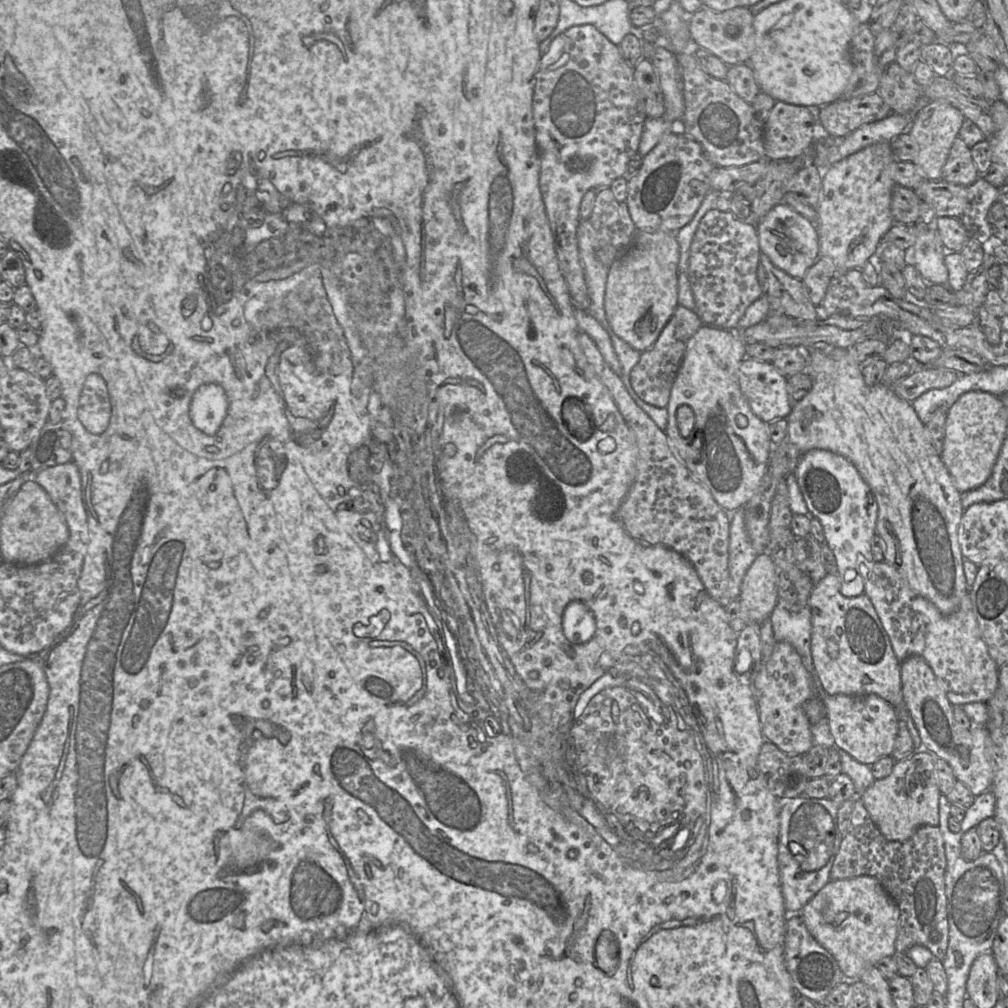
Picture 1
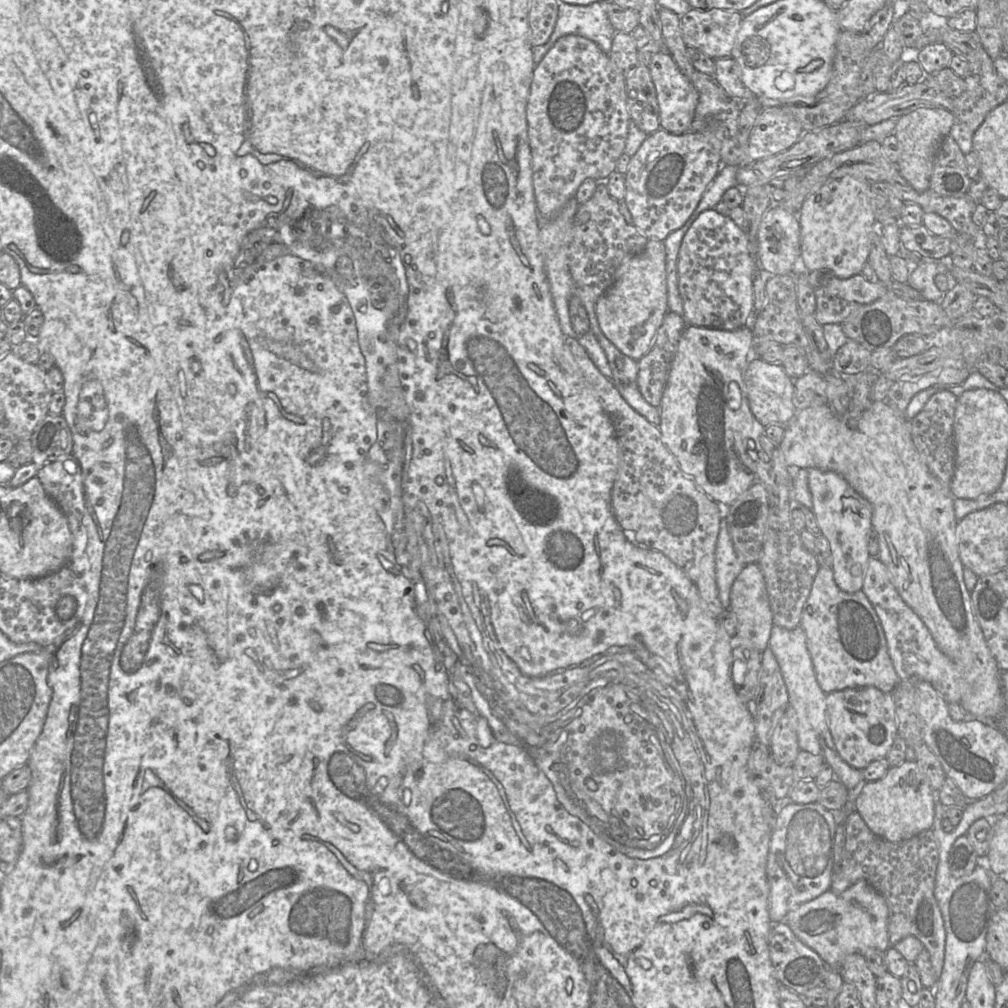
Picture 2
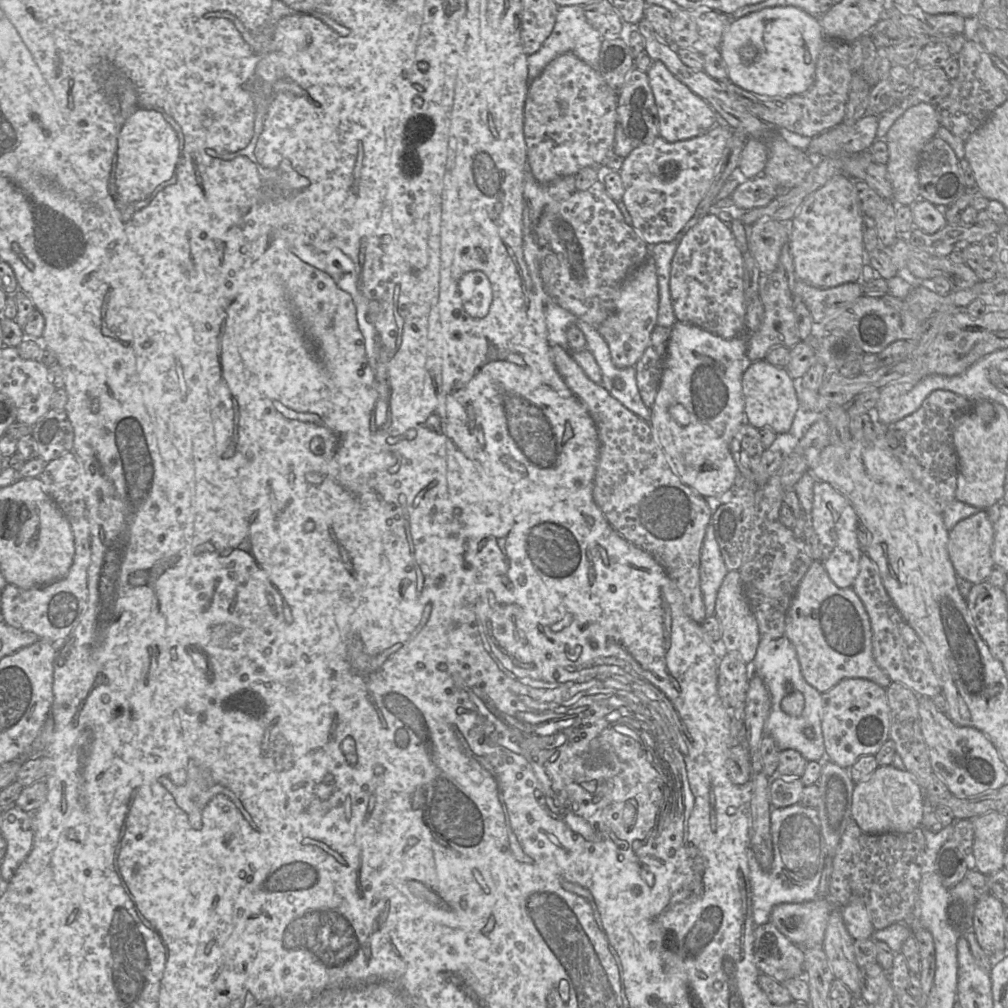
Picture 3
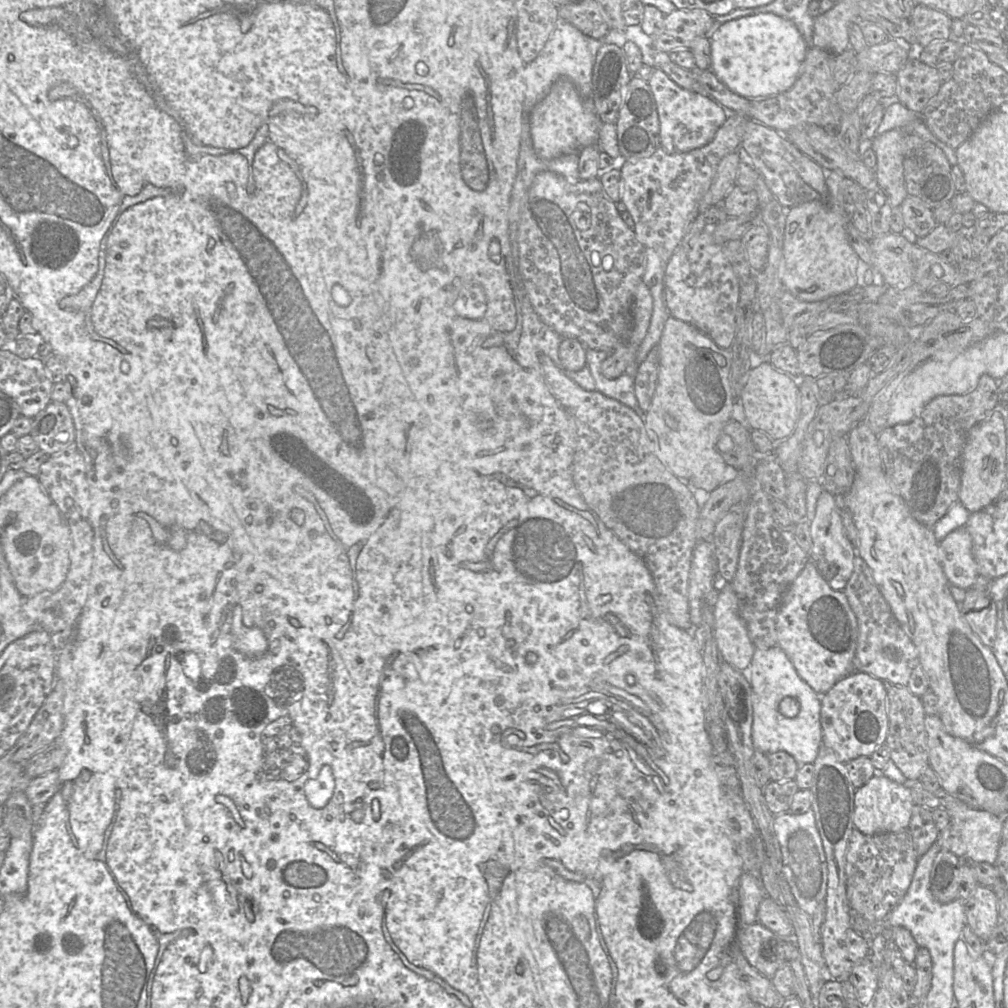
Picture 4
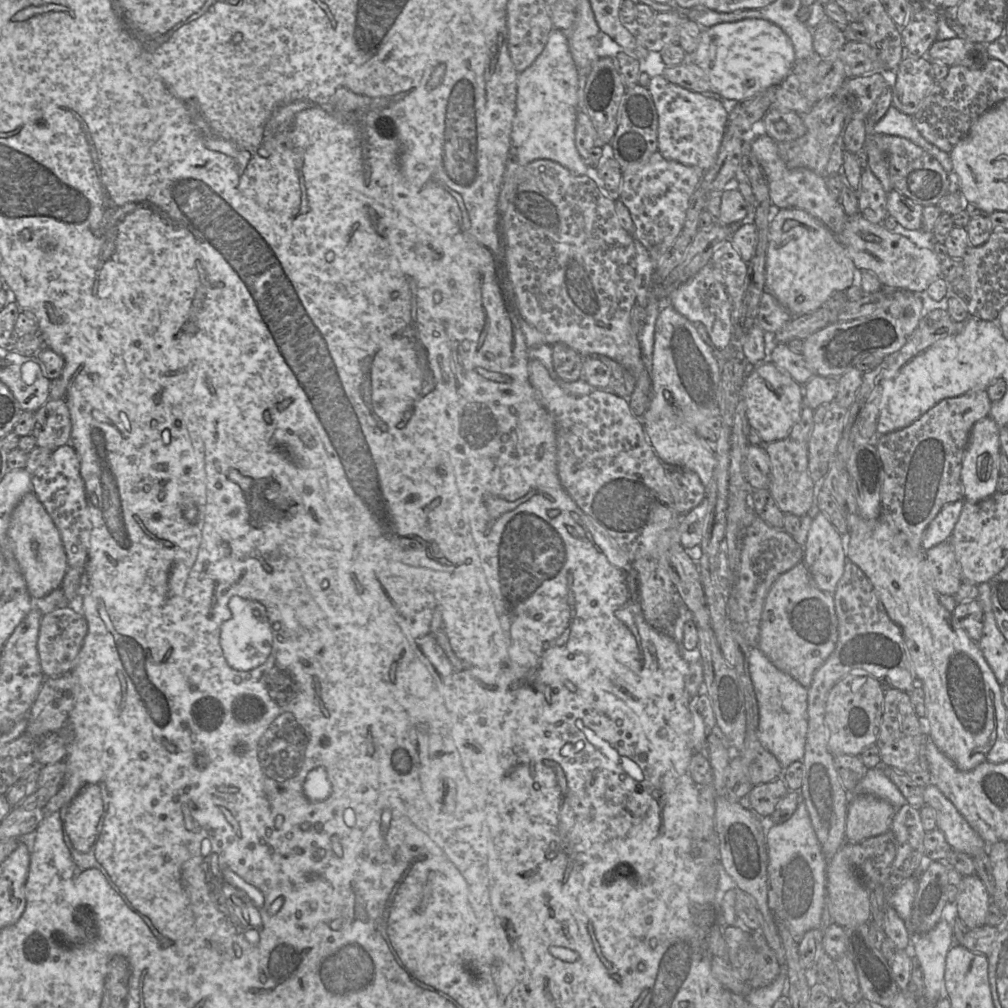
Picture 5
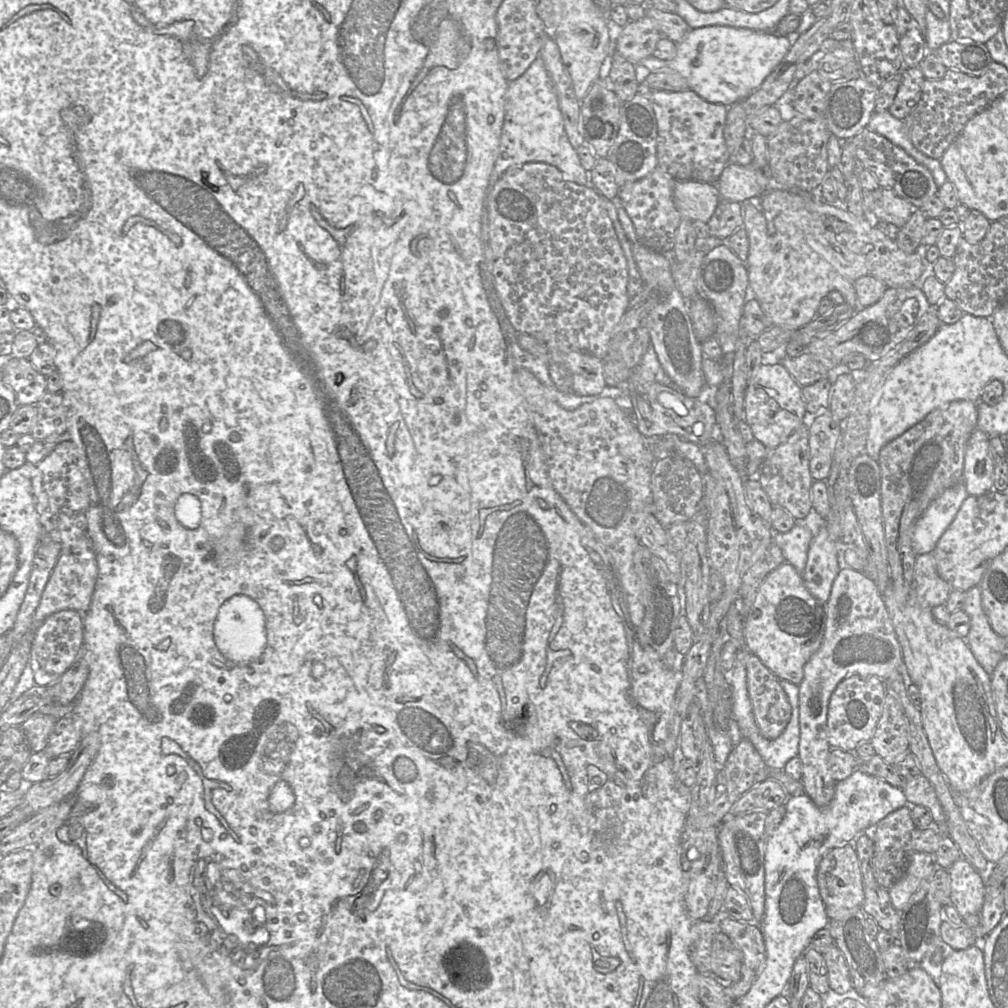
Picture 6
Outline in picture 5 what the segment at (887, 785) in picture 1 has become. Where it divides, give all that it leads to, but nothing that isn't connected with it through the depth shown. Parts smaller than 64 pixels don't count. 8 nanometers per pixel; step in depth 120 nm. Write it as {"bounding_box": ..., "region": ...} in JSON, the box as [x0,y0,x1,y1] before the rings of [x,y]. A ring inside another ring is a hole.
{"bounding_box":[846,795,897,843],"region":[[[871,795],[851,798],[846,817],[846,841],[858,843],[890,830],[897,809]]]}

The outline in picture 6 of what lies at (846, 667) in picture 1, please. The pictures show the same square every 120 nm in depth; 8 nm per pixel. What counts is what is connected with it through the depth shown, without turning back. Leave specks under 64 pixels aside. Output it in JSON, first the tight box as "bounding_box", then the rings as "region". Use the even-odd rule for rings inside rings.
{"bounding_box":[743,563,825,685],"region":[[[782,563],[771,571],[757,590],[753,604],[743,617],[744,646],[780,680],[799,685],[804,676],[804,665],[820,647],[825,630],[824,604],[805,587],[802,575],[789,563]]]}

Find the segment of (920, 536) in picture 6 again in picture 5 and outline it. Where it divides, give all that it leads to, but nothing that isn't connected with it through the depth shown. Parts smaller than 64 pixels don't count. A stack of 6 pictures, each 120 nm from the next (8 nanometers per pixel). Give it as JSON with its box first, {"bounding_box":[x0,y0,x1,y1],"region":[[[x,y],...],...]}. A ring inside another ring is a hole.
{"bounding_box":[921,499,964,550],"region":[[[964,499],[948,503],[941,509],[923,534],[921,541],[923,550],[929,550],[949,540],[960,517],[963,505]]]}

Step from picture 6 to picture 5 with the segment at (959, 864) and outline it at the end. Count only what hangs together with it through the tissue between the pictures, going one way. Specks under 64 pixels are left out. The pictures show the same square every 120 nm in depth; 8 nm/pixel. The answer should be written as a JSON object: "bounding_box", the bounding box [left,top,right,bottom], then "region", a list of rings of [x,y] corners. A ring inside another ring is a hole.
{"bounding_box":[955,875,991,929],"region":[[[977,875],[962,877],[955,903],[958,917],[968,929],[986,924],[991,897]]]}

